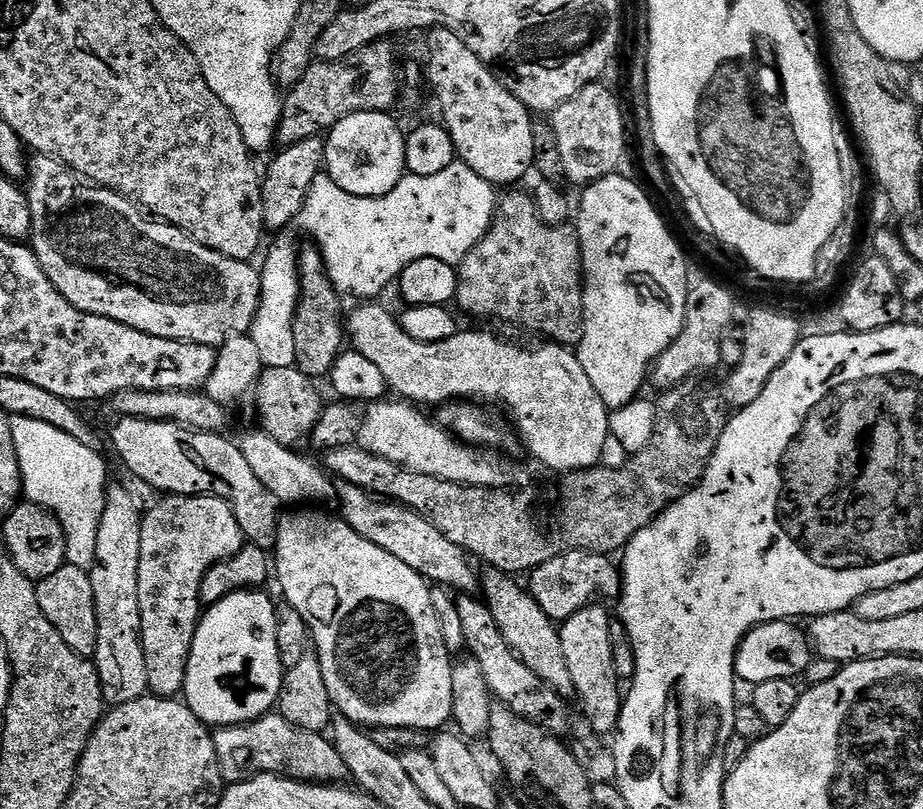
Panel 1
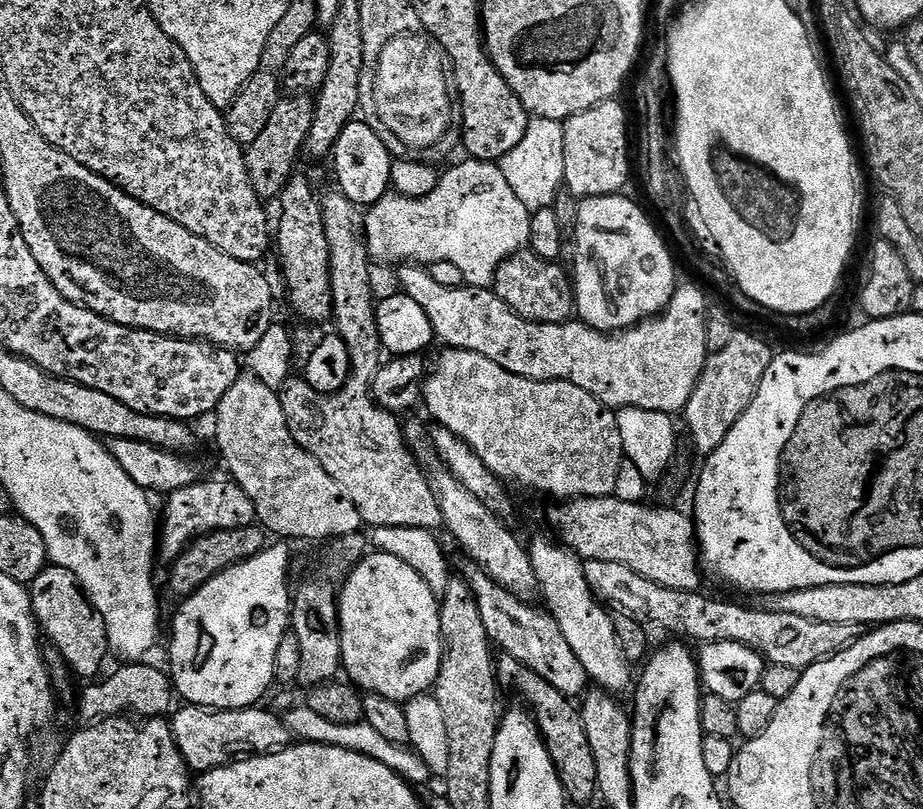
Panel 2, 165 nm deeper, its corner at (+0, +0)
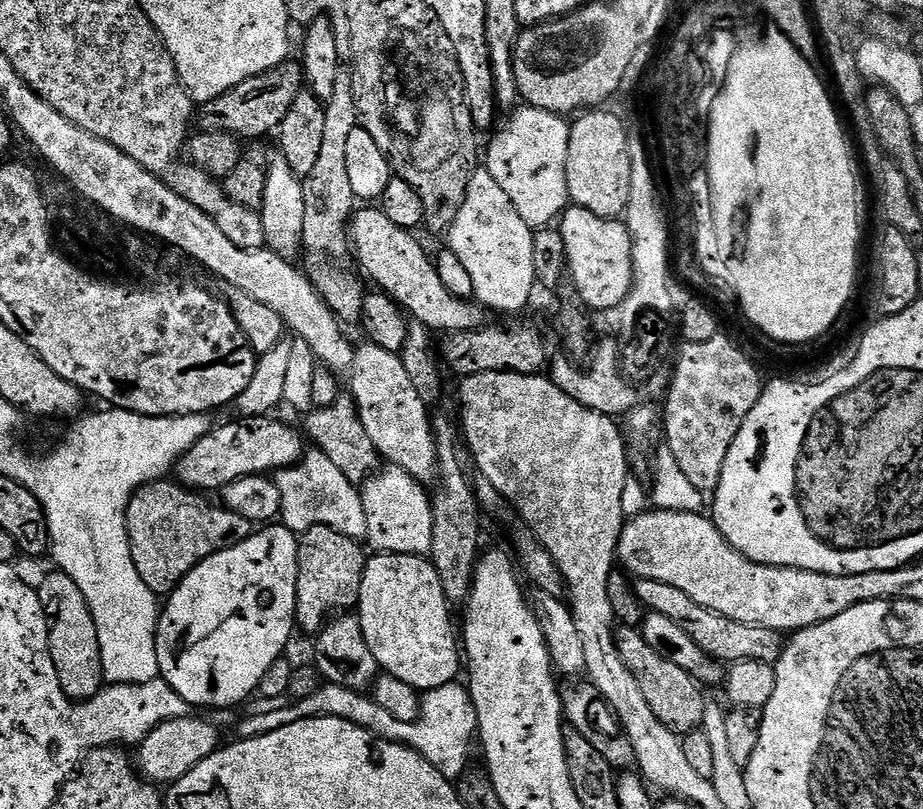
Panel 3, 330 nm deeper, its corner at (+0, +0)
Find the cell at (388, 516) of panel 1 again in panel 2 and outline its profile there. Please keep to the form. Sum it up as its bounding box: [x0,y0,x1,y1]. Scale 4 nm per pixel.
[464,565,590,698]

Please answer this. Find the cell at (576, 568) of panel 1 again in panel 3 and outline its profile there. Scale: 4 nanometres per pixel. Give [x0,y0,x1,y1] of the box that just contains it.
[634,579,786,665]

